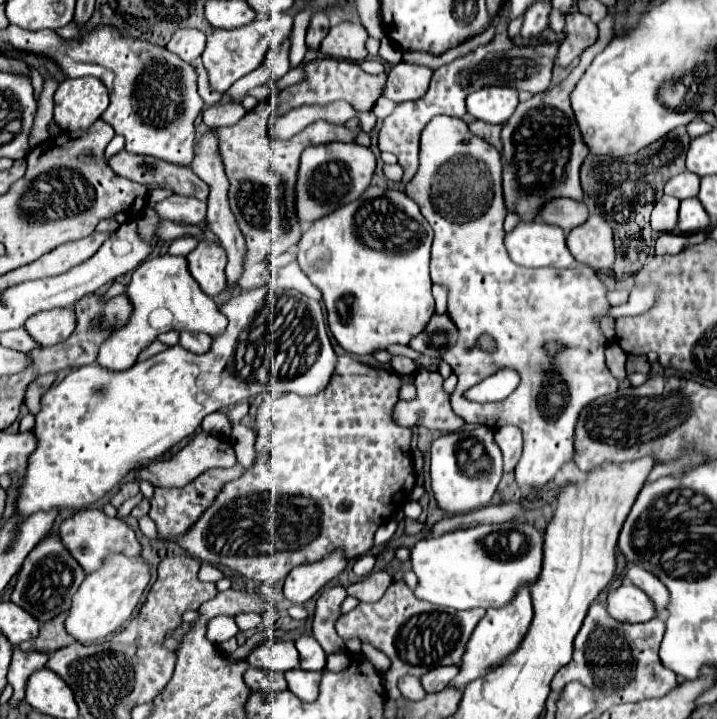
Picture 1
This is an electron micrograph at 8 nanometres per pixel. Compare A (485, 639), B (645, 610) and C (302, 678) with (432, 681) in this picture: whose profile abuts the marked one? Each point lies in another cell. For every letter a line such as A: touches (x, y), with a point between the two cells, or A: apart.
A: touches (455, 676)
B: apart
C: apart

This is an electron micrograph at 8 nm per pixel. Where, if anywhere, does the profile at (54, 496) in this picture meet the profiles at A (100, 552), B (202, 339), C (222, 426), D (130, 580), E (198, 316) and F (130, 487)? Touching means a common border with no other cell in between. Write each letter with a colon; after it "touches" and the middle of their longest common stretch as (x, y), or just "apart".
A: touches (85, 508)
B: touches (192, 351)
C: touches (209, 414)
D: apart
E: touches (115, 371)
F: touches (121, 483)

